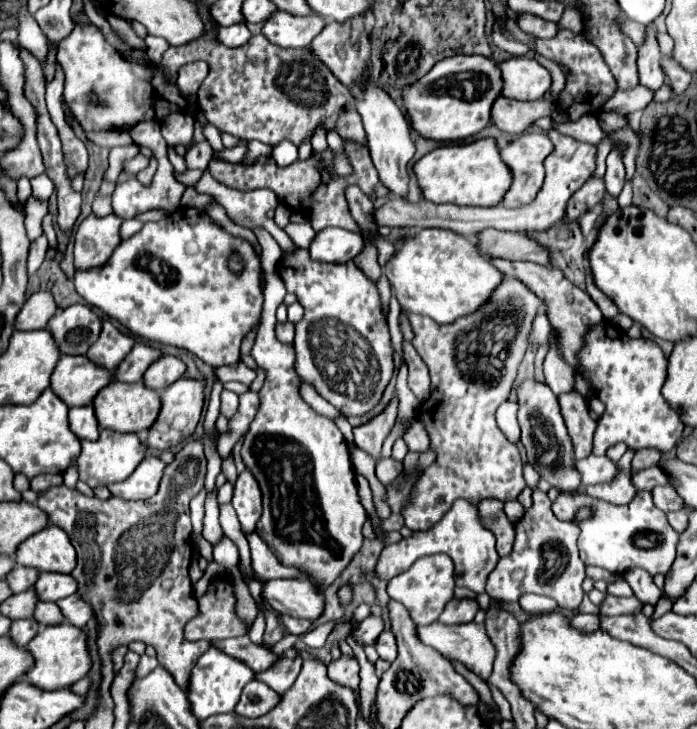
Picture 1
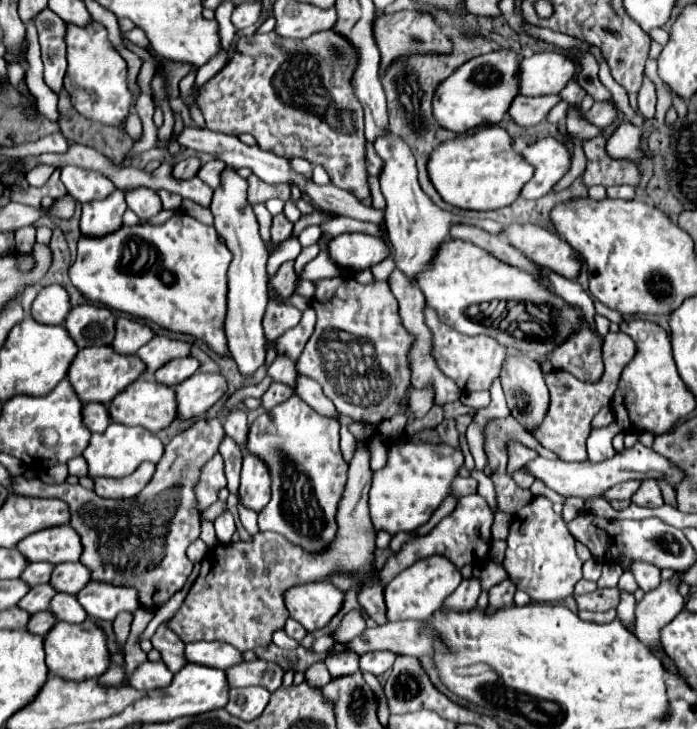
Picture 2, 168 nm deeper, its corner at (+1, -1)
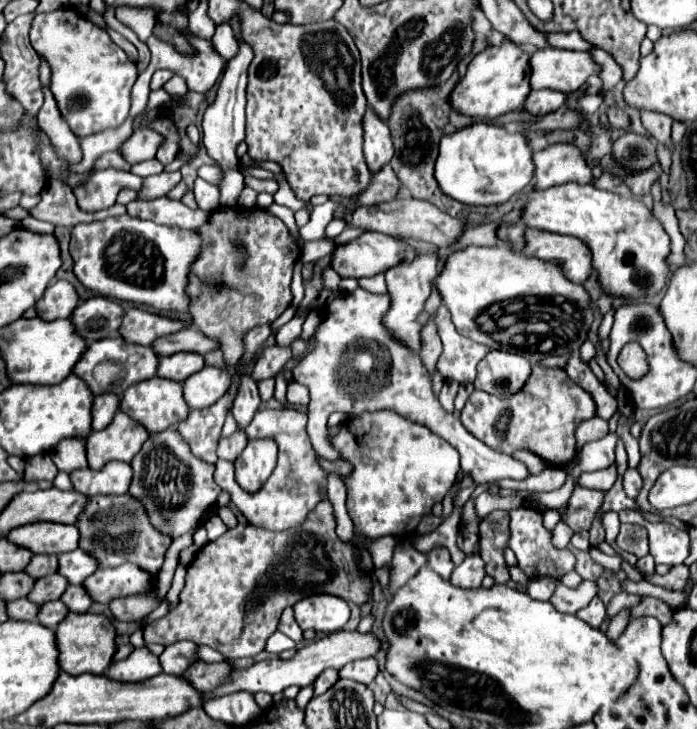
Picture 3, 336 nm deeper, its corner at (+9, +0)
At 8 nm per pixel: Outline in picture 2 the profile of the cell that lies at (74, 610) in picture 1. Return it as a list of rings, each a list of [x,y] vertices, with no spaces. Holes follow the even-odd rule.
[[[89,581],[85,589],[77,593],[79,603],[95,619],[113,621],[121,611],[135,611],[139,607],[139,597],[135,589],[123,585],[111,585],[105,581]]]

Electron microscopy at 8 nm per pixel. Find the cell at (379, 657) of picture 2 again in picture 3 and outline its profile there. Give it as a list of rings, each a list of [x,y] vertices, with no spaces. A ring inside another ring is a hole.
[[[367,658],[367,660],[353,660],[353,662],[349,662],[347,666],[343,666],[339,670],[339,676],[355,680],[355,682],[361,682],[361,684],[371,684],[375,680],[377,672],[379,672],[377,660],[375,658]]]

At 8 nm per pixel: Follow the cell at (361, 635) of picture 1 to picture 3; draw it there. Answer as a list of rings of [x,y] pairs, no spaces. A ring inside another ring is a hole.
[[[335,668],[323,670],[323,672],[317,676],[317,680],[315,680],[315,694],[319,696],[319,694],[327,692],[337,680],[339,680],[339,672],[337,672]]]

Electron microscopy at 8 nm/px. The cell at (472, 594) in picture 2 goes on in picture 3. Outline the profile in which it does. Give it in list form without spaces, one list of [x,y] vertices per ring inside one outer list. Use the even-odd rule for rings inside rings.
[[[467,556],[465,562],[453,570],[449,582],[455,584],[457,588],[473,590],[481,586],[483,578],[485,578],[485,570],[483,570],[481,556]]]

